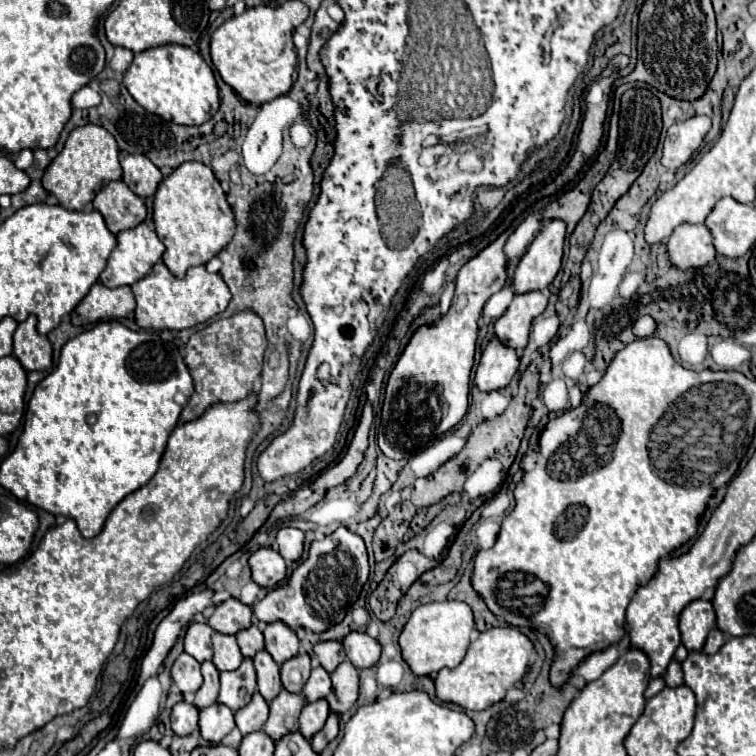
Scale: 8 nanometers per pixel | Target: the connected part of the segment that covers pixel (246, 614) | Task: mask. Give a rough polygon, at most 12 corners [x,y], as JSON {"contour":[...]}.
{"contour":[[235,598],[221,602],[209,626],[237,634],[253,624],[249,606]]}

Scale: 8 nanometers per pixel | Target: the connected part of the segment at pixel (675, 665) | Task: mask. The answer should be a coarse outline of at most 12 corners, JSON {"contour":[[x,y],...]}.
{"contour":[[673,660],[665,674],[665,684],[677,688],[683,684],[681,664]]}

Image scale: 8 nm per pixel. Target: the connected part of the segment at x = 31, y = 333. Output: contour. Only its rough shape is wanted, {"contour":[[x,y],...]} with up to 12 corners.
{"contour":[[37,316],[19,324],[15,356],[25,370],[47,370],[53,346]]}

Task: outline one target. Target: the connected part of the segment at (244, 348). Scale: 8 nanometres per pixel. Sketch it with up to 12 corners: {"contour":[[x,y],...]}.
{"contour":[[255,312],[195,332],[179,424],[253,390],[267,348]]}

